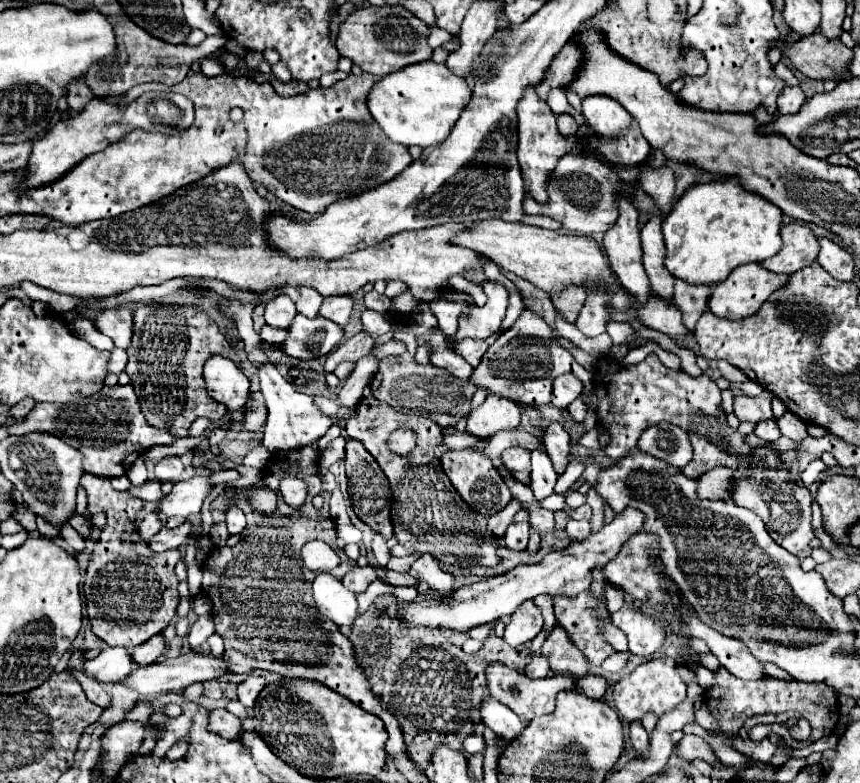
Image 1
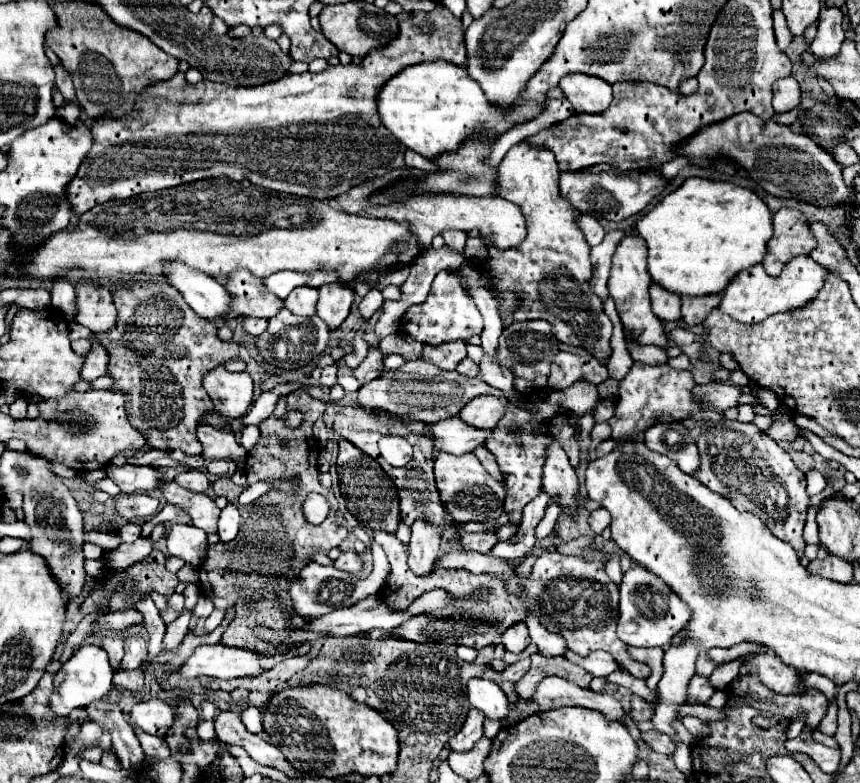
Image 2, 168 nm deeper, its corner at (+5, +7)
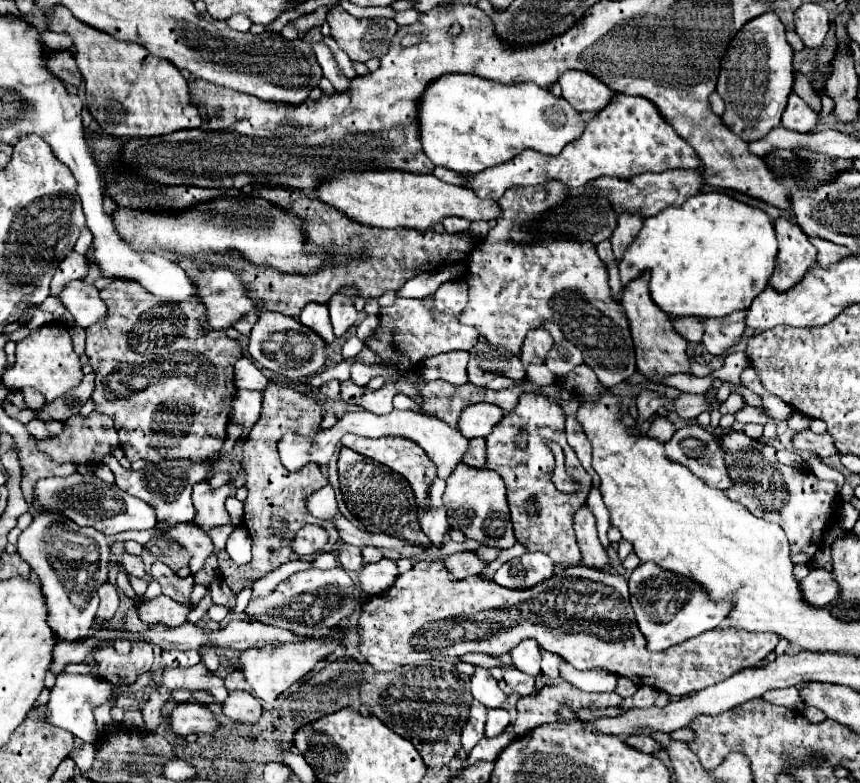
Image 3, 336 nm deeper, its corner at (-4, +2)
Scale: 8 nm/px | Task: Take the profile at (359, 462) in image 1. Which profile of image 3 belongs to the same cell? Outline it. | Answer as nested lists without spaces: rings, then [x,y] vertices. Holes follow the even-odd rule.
[[[341,447],[337,469],[339,469],[343,501],[347,509],[355,515],[355,519],[359,519],[369,533],[385,533],[391,537],[405,539],[411,545],[431,547],[429,537],[419,527],[419,517],[417,517],[419,507],[405,477],[347,447]]]

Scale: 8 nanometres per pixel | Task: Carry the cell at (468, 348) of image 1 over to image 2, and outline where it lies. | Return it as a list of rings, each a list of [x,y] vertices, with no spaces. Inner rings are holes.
[[[452,340],[438,346],[424,344],[424,360],[436,364],[442,370],[454,370],[456,364],[466,358],[466,342],[464,340]]]

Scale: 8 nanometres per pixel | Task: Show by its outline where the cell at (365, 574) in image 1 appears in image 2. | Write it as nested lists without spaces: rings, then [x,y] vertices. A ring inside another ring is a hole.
[[[346,550],[338,556],[338,560],[334,562],[334,566],[342,572],[348,572],[348,574],[360,574],[362,568],[364,568],[364,562],[360,558],[360,554],[352,552],[352,550]]]

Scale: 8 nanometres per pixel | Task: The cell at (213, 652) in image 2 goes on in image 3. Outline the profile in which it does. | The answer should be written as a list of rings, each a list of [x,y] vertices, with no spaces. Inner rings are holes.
[[[337,629],[331,639],[307,639],[301,643],[285,643],[285,645],[263,645],[249,649],[241,653],[241,671],[247,679],[247,683],[253,687],[259,699],[271,703],[275,701],[283,691],[287,691],[293,683],[297,683],[301,677],[305,677],[309,671],[315,669],[315,665],[323,659],[327,659],[335,647],[345,639],[345,631]]]

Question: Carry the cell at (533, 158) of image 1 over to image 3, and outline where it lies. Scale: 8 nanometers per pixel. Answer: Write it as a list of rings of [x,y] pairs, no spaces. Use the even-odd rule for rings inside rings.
[[[547,181],[545,185],[537,185],[537,189],[517,187],[509,189],[497,203],[501,207],[501,215],[497,219],[497,227],[493,227],[485,239],[485,243],[477,245],[467,259],[467,285],[469,285],[469,303],[461,313],[461,323],[475,327],[491,345],[499,345],[509,349],[511,353],[519,353],[527,331],[539,327],[543,321],[553,321],[561,327],[563,335],[581,349],[585,363],[595,371],[597,379],[603,387],[615,387],[625,383],[635,371],[635,349],[629,331],[629,323],[623,307],[613,301],[611,289],[607,283],[607,267],[597,257],[593,245],[577,245],[577,241],[543,241],[535,245],[515,245],[507,241],[507,235],[513,225],[529,225],[533,219],[541,217],[543,211],[557,205],[567,197],[565,187],[557,181]]]

